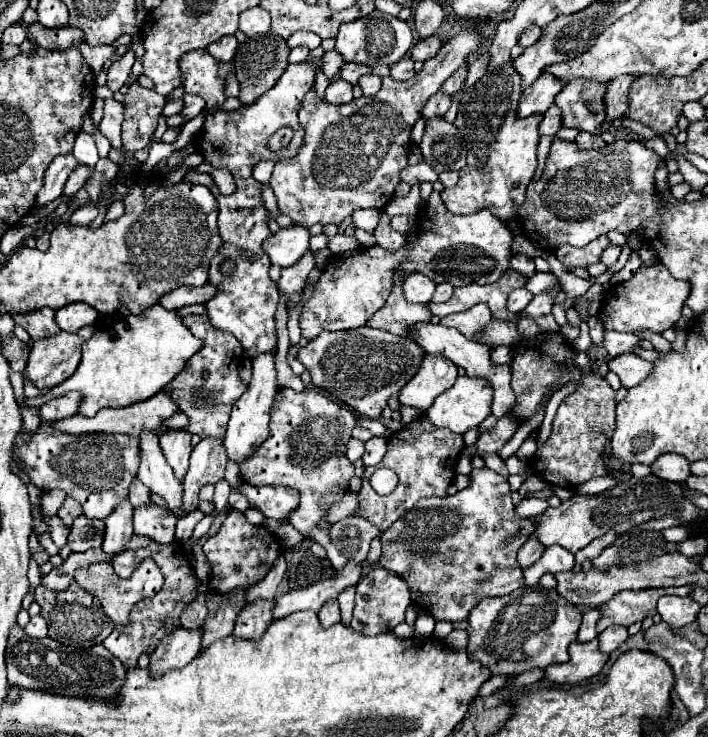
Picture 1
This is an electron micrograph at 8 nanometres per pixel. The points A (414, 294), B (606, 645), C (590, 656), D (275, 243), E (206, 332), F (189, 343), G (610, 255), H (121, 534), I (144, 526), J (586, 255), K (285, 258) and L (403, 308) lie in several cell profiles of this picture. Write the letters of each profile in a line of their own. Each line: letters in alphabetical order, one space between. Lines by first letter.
A
B
C
D K
E
F
G
H
I
J
L

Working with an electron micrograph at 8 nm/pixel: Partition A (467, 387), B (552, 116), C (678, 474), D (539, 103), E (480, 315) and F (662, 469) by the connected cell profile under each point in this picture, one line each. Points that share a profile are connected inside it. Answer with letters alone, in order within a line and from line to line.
A
B
C F
D
E

